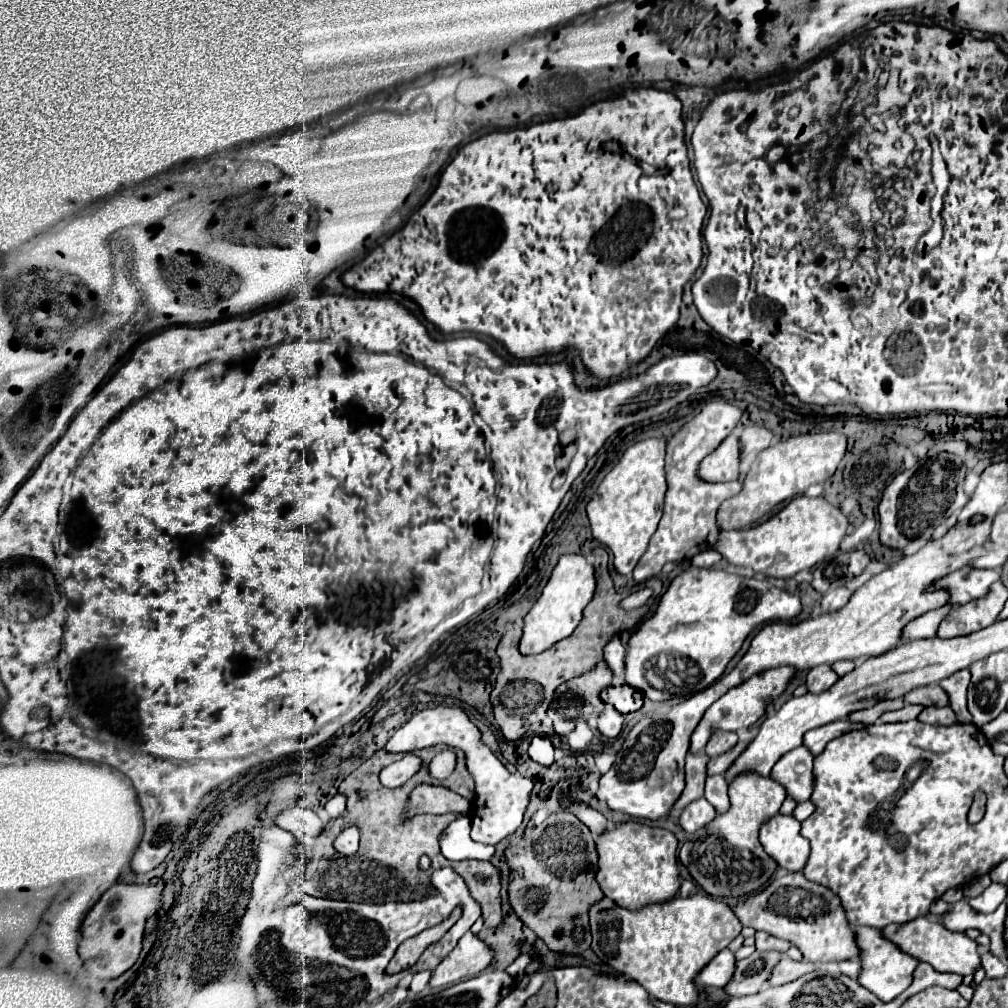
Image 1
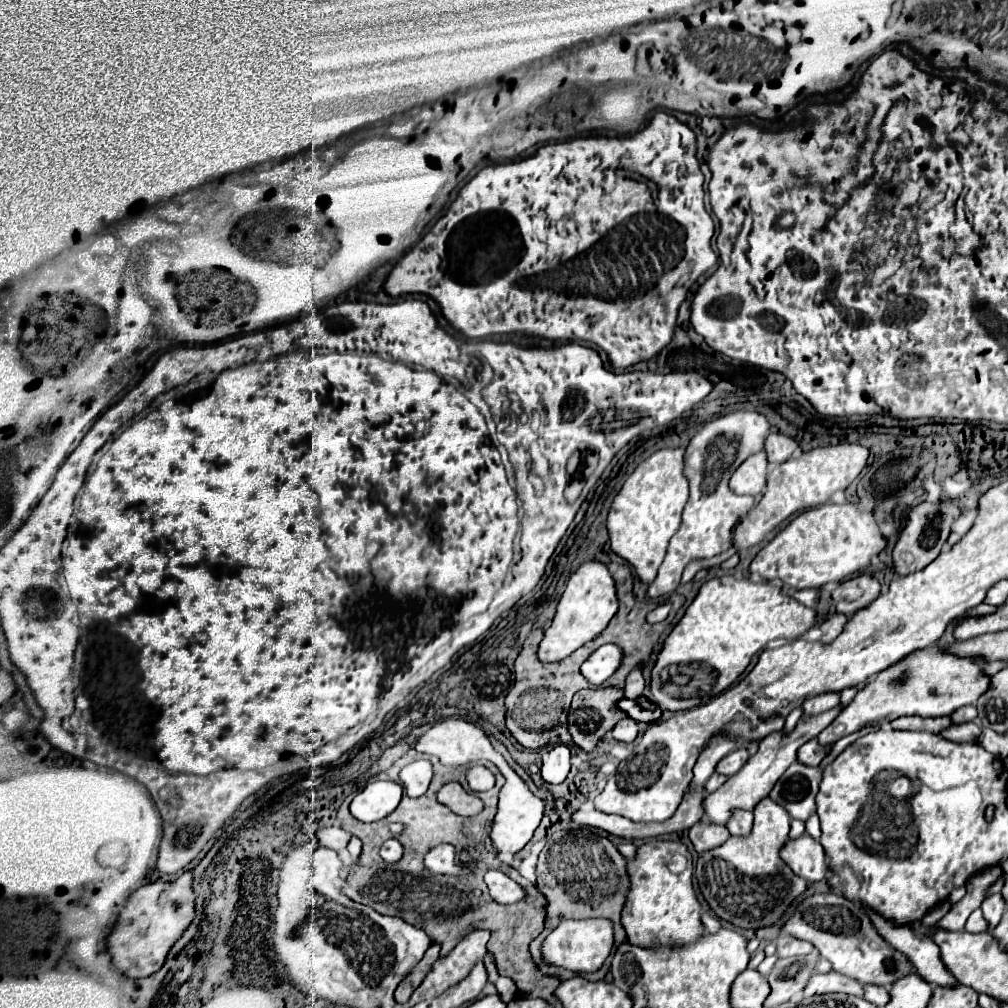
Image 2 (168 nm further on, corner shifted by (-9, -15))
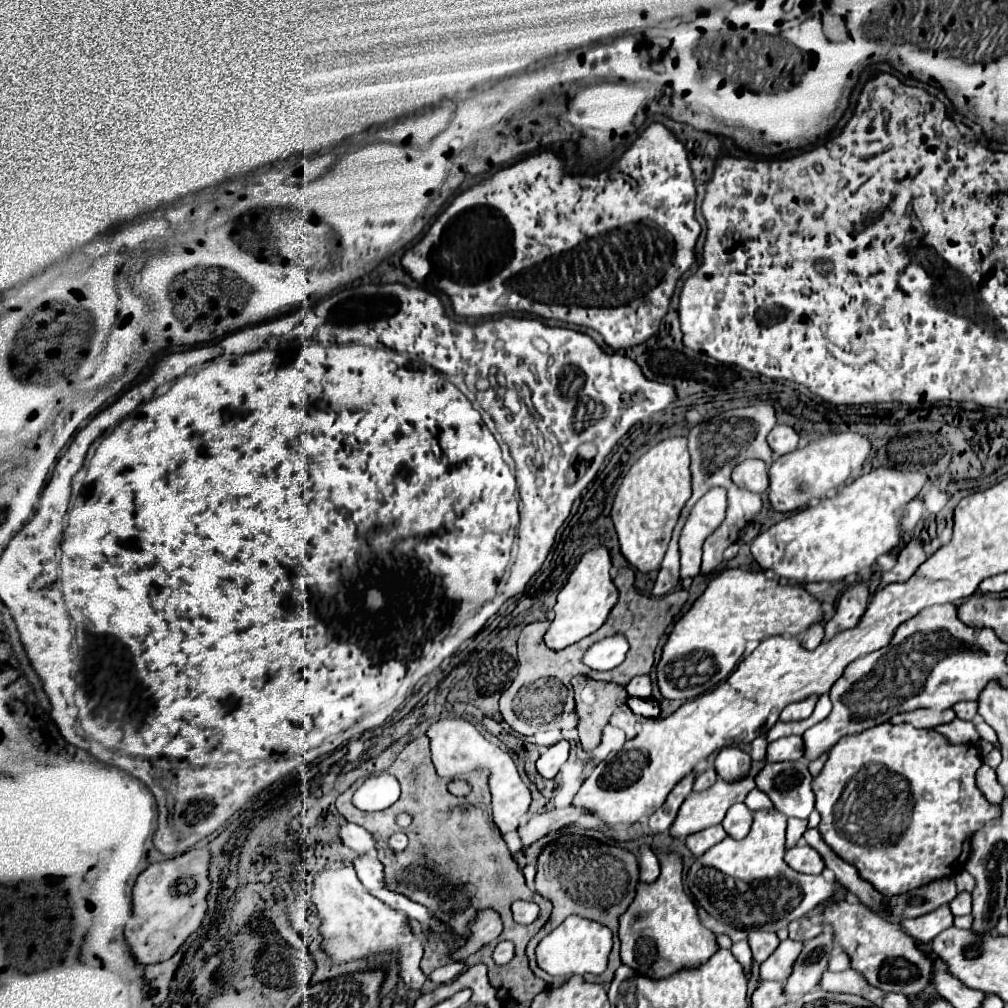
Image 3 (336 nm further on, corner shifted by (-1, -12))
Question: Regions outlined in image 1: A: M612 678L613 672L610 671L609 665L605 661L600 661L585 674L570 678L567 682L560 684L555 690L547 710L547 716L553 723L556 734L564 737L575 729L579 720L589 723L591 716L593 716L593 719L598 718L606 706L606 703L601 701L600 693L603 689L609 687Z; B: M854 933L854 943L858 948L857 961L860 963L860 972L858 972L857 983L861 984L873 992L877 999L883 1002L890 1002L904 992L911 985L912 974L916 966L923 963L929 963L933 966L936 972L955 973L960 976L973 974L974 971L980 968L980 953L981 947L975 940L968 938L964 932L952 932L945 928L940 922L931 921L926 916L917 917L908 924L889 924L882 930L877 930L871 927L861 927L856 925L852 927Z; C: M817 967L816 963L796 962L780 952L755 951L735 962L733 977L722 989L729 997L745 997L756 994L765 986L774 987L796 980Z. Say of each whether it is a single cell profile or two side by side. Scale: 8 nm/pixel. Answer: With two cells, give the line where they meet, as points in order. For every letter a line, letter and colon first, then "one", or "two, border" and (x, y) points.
A: one
B: two, border (880, 930), (880, 933), (889, 942), (894, 943), (904, 953), (907, 953), (919, 963)
C: two, border (782, 955), (769, 970), (768, 977), (765, 980), (766, 985)

